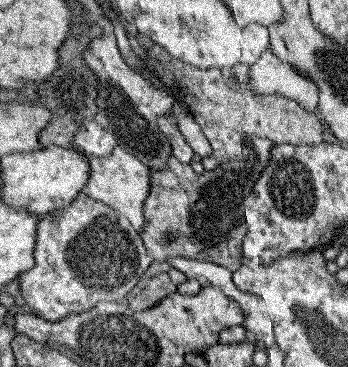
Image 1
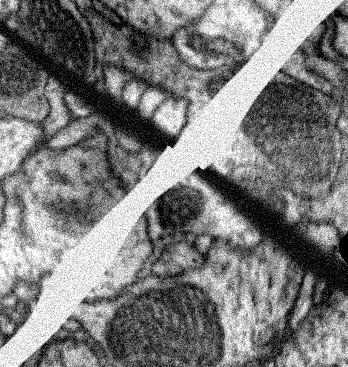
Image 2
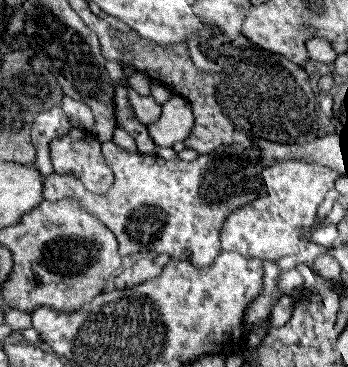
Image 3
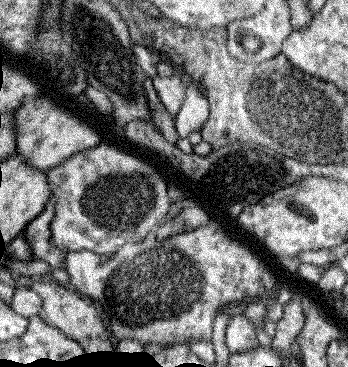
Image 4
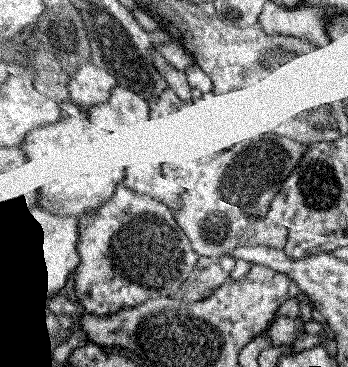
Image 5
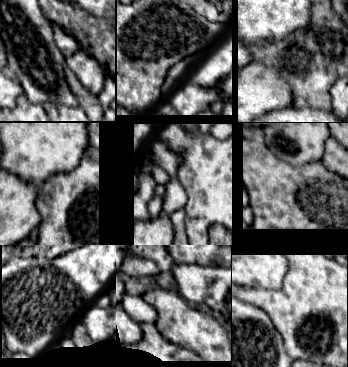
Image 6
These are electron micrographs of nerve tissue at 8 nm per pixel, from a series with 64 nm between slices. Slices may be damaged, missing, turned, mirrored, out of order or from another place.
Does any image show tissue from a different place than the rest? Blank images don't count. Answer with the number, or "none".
none

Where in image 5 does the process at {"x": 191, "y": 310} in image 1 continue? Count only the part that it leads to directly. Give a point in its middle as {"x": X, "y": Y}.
{"x": 194, "y": 350}

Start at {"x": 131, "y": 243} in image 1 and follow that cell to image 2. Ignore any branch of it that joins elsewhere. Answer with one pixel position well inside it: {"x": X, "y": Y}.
{"x": 63, "y": 216}

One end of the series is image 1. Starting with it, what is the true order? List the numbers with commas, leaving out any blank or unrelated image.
1, 5, 6, 4, 3, 2

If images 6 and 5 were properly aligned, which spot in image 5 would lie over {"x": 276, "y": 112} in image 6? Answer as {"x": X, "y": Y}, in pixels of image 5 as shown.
{"x": 37, "y": 132}

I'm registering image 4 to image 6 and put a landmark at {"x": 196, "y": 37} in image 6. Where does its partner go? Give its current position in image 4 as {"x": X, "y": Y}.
{"x": 268, "y": 179}

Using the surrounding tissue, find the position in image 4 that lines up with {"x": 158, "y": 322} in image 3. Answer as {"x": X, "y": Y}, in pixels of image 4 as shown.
{"x": 201, "y": 269}

